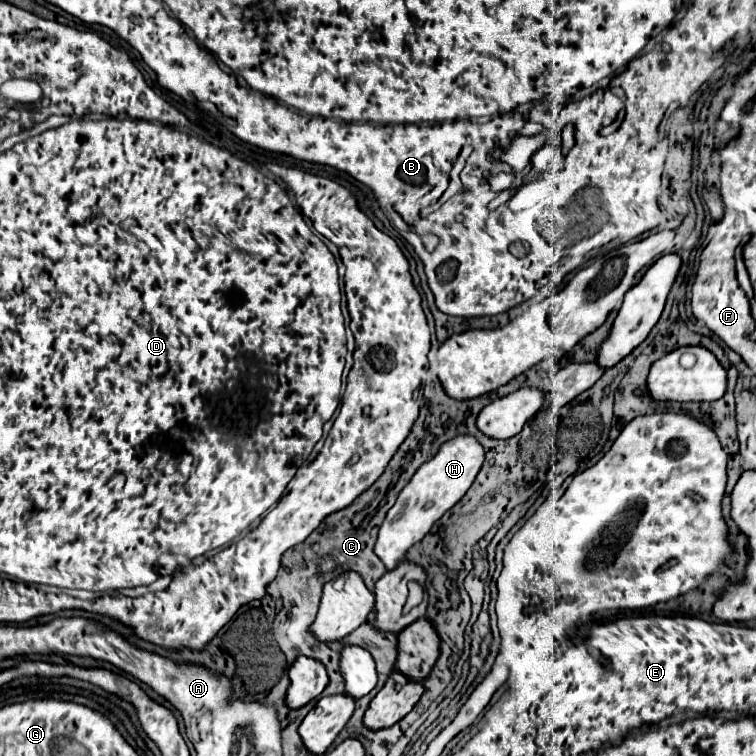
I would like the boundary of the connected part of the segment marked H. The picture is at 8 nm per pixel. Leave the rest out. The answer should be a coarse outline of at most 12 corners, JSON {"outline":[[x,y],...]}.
{"outline":[[445,441],[399,493],[375,553],[393,569],[467,493],[483,445]]}

